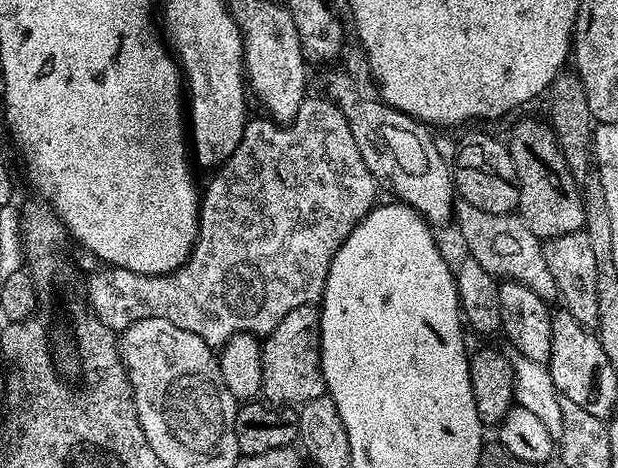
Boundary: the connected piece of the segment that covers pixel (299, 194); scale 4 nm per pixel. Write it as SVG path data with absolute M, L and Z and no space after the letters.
M307 96L301 104L296 118L286 124L280 124L267 116L262 117L252 117L248 121L241 136L241 144L237 146L233 156L227 158L226 162L212 173L215 175L212 176L211 183L208 184L207 190L205 186L202 191L199 204L199 235L195 237L195 244L192 246L191 254L187 257L187 263L184 266L177 268L171 274L158 274L157 276L145 276L137 272L129 272L125 268L112 266L99 268L103 270L97 271L88 280L85 302L91 313L97 316L97 320L101 320L101 324L105 324L110 330L122 332L133 324L137 324L137 320L149 320L150 318L169 320L169 324L177 324L177 328L185 328L185 332L193 332L193 336L201 336L201 340L205 340L208 346L219 348L235 334L247 333L265 336L273 328L277 328L277 324L281 324L281 320L285 320L285 316L289 316L289 312L293 312L293 308L310 306L322 299L325 280L329 274L329 264L333 260L337 248L341 248L341 244L349 236L349 232L353 232L353 228L376 205L377 183L370 174L369 168L365 166L361 153L357 150L357 143L345 116L339 107L326 97Z

